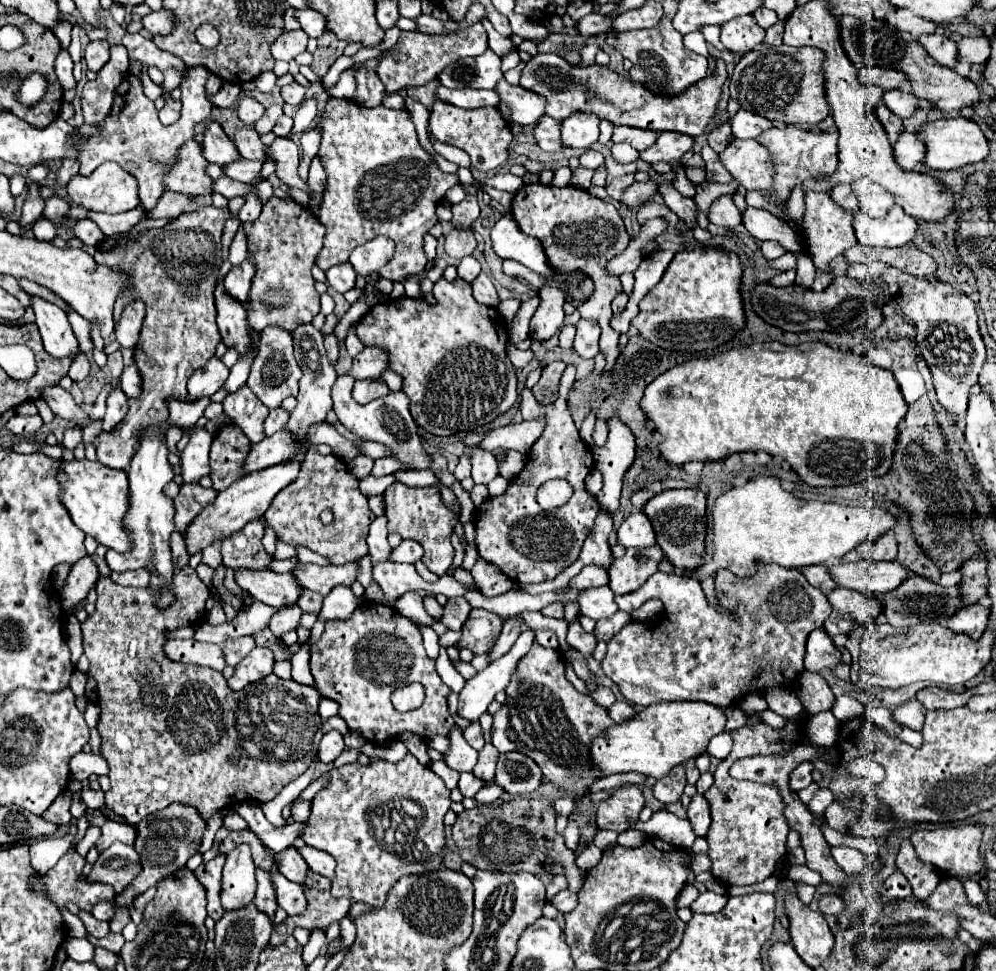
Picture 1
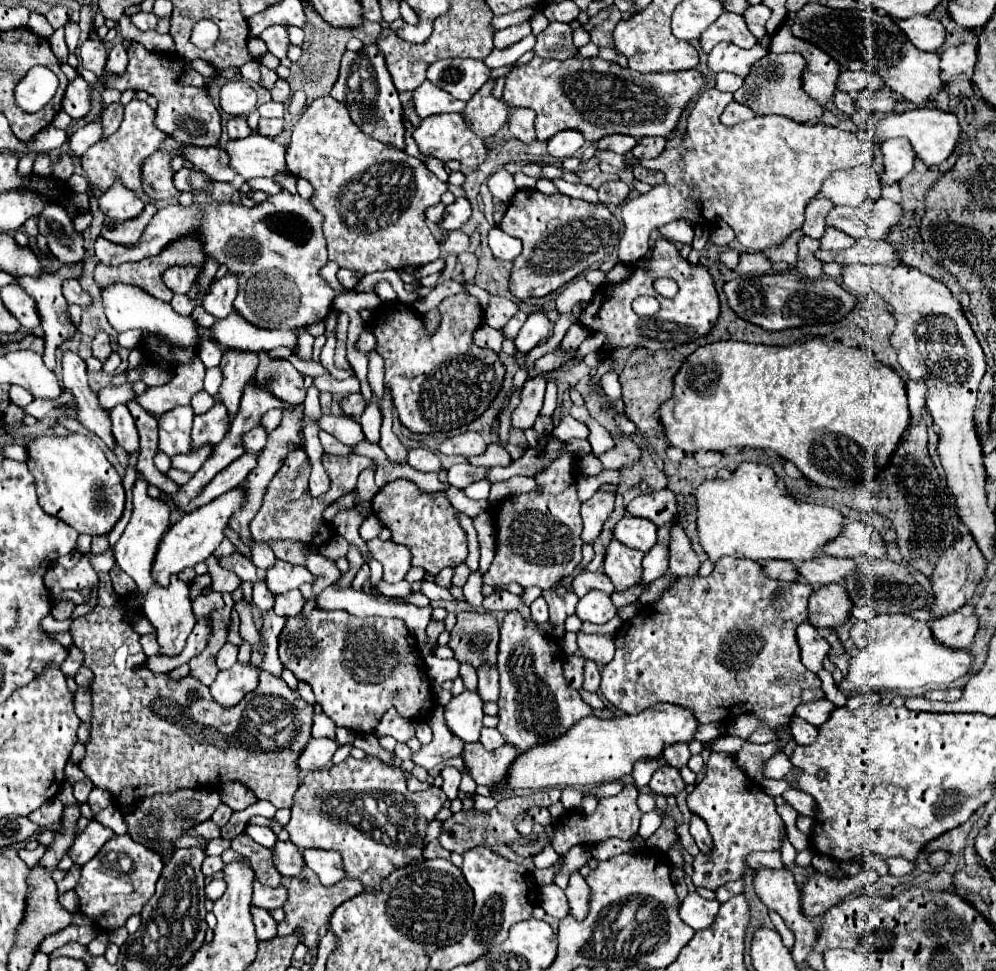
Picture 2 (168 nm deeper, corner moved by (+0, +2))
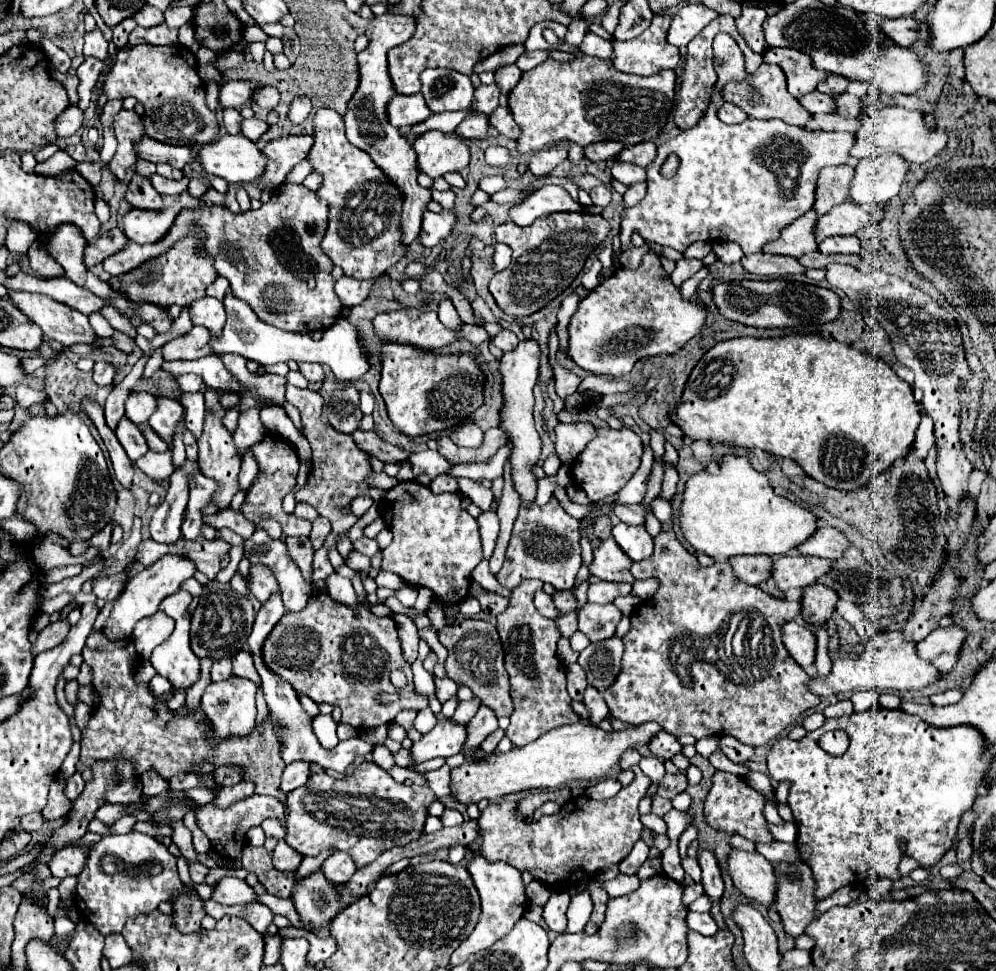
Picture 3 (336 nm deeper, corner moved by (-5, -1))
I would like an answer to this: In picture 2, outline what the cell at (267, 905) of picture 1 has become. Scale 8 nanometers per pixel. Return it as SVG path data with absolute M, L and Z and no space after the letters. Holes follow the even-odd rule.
M253 905L251 915L253 915L253 923L255 923L255 931L257 931L259 941L277 937L277 921L271 917L269 911L263 911L261 907Z

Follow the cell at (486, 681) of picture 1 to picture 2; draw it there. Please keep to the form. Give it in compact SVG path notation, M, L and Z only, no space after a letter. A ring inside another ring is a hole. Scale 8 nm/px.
M463 691L453 697L445 707L445 721L453 735L463 739L465 743L479 741L479 731L483 727L483 699L479 699L479 691Z

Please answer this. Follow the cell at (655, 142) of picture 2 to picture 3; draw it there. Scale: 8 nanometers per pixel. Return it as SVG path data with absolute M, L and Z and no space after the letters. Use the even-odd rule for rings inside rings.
M640 142L636 146L624 148L614 160L616 162L628 162L636 166L648 166L656 158L656 144L654 142Z

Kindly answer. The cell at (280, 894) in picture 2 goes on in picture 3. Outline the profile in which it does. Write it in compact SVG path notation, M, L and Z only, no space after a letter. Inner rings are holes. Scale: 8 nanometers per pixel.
M224 876L222 880L218 880L218 884L214 886L214 892L212 892L212 900L220 902L224 906L256 902L254 898L256 898L256 892L244 880L236 878L236 876Z

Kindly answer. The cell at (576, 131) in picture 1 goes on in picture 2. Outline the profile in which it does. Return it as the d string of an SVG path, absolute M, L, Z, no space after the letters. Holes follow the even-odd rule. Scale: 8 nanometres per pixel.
M561 131L547 141L547 151L557 159L565 159L565 157L573 157L583 145L585 139L583 135L579 135L579 131Z

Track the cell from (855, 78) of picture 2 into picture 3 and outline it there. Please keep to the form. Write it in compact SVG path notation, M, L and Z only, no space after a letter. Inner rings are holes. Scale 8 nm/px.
M830 74L820 86L816 86L816 90L826 92L826 94L832 94L832 96L838 96L838 94L842 94L846 90L846 84L848 84L848 80L844 80L842 76Z

